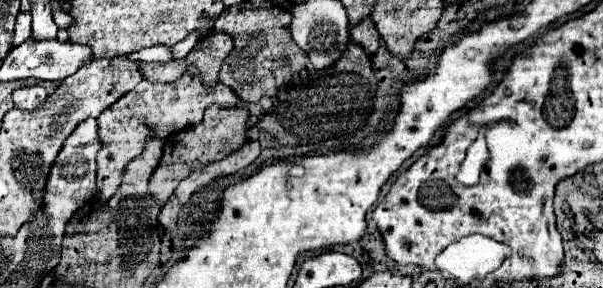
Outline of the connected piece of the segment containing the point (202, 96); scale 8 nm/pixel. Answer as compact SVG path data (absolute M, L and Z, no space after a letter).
M192 65L188 67L176 81L172 83L150 83L140 81L126 97L120 97L110 109L106 109L96 121L98 121L98 135L102 149L98 151L96 163L98 163L98 197L102 201L108 201L124 173L124 165L130 163L138 153L142 153L144 143L150 139L166 139L170 131L192 127L202 121L202 115L208 105L224 105L224 107L236 107L240 101L236 99L236 93L230 91L226 85L216 83L214 87L204 87L200 81L198 69Z

